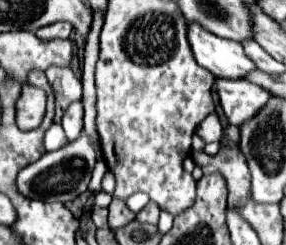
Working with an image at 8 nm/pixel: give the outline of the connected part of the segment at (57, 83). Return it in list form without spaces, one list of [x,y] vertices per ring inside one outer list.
[[[49,67],[49,71],[45,71],[45,75],[55,91],[55,101],[57,101],[55,123],[61,123],[61,117],[63,117],[67,105],[81,99],[81,81],[75,77],[71,67]]]

